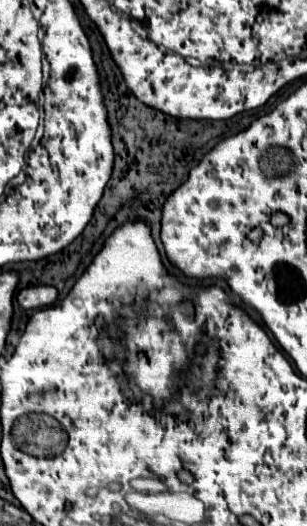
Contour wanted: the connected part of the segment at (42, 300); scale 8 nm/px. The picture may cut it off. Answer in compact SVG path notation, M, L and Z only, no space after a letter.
M37 285L37 287L27 287L21 289L17 295L17 301L23 309L39 309L53 305L59 297L59 291L51 285Z

